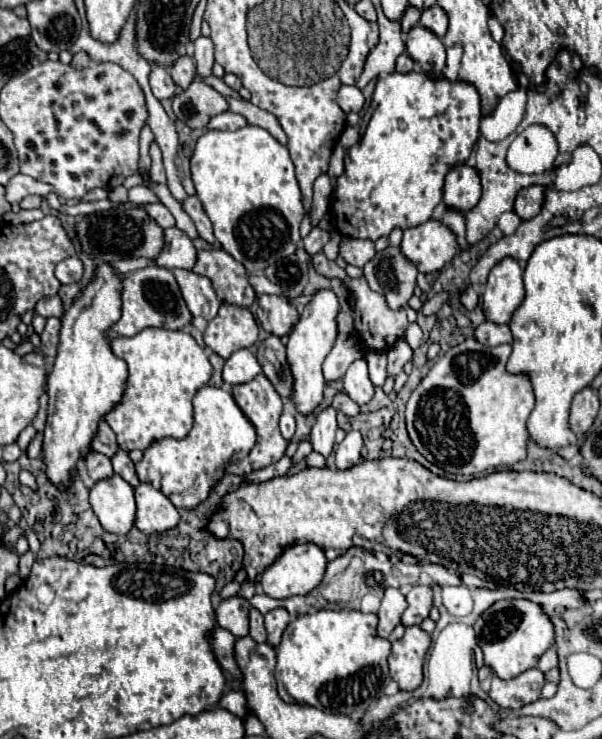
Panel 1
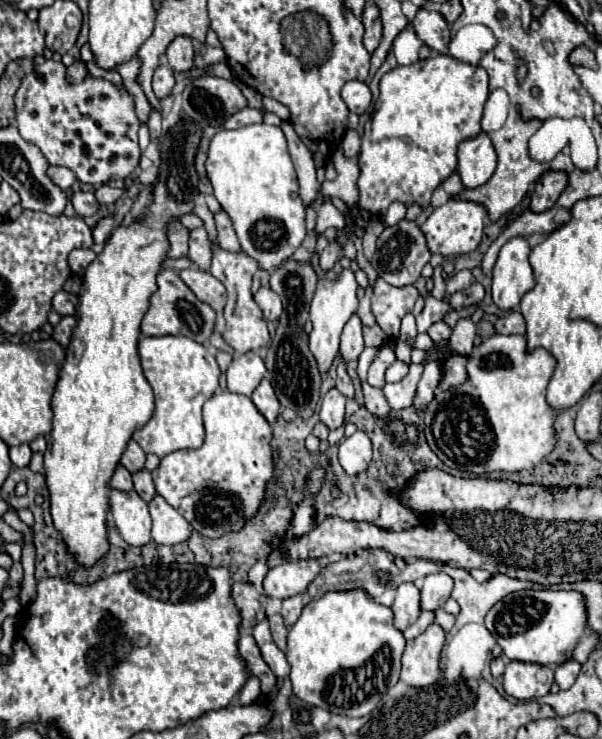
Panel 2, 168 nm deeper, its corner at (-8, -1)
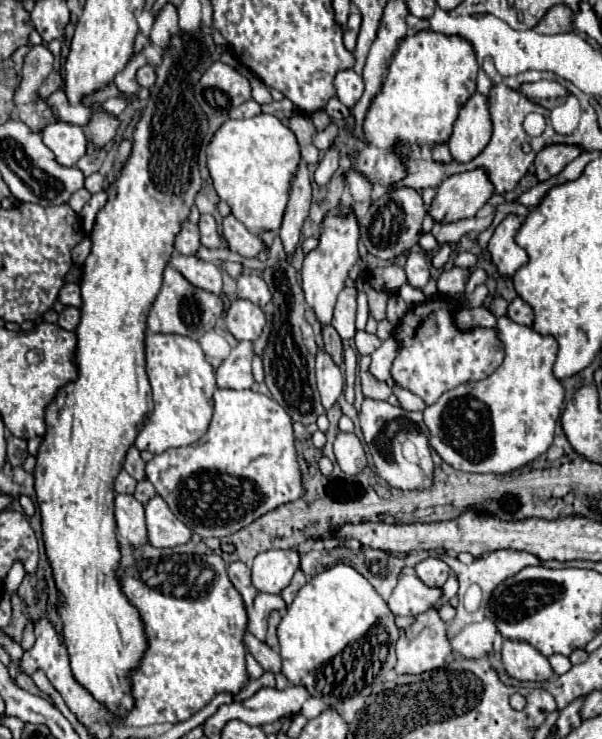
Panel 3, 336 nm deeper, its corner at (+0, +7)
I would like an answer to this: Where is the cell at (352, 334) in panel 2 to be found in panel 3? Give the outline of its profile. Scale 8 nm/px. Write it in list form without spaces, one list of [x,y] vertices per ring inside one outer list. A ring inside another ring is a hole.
[[[346,287],[338,295],[338,303],[334,309],[334,319],[332,319],[332,327],[338,331],[338,335],[344,341],[352,339],[356,333],[354,319],[356,319],[356,289]]]

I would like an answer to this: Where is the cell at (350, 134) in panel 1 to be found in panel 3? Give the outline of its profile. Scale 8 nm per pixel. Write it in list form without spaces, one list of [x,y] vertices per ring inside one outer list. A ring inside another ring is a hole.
[[[332,145],[332,147],[326,151],[324,159],[318,163],[318,169],[316,169],[316,173],[314,173],[314,181],[316,181],[318,185],[326,185],[326,183],[328,183],[328,179],[332,177],[332,173],[338,169],[338,159],[340,159],[340,151]]]

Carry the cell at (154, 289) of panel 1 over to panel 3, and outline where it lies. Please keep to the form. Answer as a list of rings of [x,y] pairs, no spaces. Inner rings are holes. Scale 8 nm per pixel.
[[[166,267],[164,269],[164,281],[160,287],[160,293],[156,295],[150,313],[148,313],[148,331],[152,333],[178,333],[178,335],[186,335],[190,339],[200,339],[206,331],[210,331],[216,325],[218,319],[218,301],[220,297],[196,289],[194,285],[190,285],[174,267]]]

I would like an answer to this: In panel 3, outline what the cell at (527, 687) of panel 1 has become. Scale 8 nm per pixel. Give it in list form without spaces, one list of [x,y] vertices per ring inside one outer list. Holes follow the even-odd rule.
[[[504,641],[502,665],[508,677],[518,681],[546,681],[554,673],[548,659],[524,641]]]

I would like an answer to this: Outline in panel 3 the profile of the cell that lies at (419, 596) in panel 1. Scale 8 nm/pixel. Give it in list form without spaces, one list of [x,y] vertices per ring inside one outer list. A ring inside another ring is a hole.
[[[428,557],[416,565],[416,575],[428,587],[442,587],[450,575],[450,567],[438,557]]]

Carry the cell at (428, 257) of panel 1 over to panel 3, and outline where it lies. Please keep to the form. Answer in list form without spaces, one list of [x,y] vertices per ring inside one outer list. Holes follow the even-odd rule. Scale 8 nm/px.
[[[484,169],[452,175],[438,187],[434,201],[428,207],[428,215],[444,225],[470,219],[492,197],[492,193],[494,187]]]

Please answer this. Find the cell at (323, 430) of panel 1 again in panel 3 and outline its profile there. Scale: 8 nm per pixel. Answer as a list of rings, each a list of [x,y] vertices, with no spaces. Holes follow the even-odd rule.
[[[328,353],[316,355],[316,381],[318,381],[322,407],[330,409],[338,401],[338,397],[342,395],[344,377],[342,377],[340,369],[332,363]]]

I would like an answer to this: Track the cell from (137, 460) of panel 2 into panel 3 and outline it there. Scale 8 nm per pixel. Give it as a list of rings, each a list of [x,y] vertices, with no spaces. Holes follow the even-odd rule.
[[[132,445],[130,449],[128,449],[128,453],[126,453],[126,459],[124,459],[124,469],[134,477],[134,479],[144,479],[144,461],[142,461],[142,457],[140,457],[140,451]]]

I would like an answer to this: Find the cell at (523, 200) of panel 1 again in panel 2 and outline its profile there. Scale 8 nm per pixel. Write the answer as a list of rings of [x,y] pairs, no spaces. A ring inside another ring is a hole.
[[[544,171],[542,177],[536,181],[530,209],[536,213],[552,209],[560,197],[560,193],[566,189],[566,185],[568,185],[566,171]]]

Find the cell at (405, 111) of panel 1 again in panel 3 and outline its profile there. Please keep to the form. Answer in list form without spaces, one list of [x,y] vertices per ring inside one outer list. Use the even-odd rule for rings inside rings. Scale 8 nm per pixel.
[[[420,31],[412,37],[400,41],[398,51],[394,53],[388,71],[384,75],[384,83],[378,95],[372,99],[366,119],[364,119],[364,143],[366,147],[358,151],[354,159],[354,169],[364,175],[372,185],[394,185],[406,177],[404,157],[398,155],[398,147],[412,147],[412,145],[440,145],[450,139],[452,125],[458,117],[458,111],[466,105],[470,95],[476,93],[476,73],[478,63],[474,49],[462,37],[446,37],[434,31]]]

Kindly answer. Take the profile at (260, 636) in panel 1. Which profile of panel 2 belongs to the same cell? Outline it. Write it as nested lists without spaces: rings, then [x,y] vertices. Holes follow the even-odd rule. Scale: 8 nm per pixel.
[[[272,615],[270,617],[270,631],[272,631],[274,643],[284,651],[286,649],[286,633],[288,633],[288,629],[286,629],[286,625],[284,625],[280,615]]]

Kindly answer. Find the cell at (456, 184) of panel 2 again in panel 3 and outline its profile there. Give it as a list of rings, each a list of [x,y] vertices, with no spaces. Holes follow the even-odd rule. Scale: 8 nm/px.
[[[446,143],[436,145],[436,147],[432,149],[432,159],[434,159],[436,163],[450,163],[450,161],[452,161],[452,155],[450,155],[450,151],[448,151],[448,145],[446,145]]]

